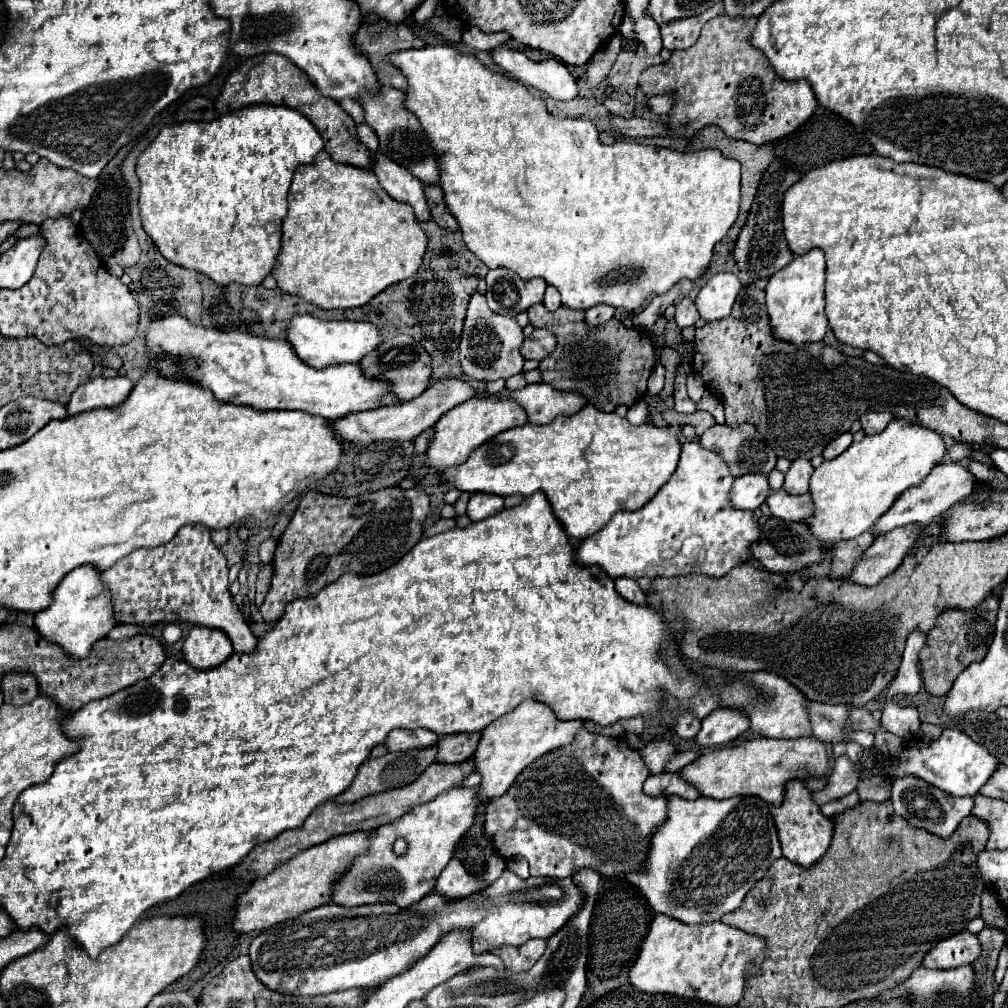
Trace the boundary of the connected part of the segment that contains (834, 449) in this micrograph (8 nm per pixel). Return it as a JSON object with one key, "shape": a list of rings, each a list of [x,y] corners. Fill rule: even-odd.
{"shape":[[[845,432],[845,434],[841,434],[841,436],[837,436],[825,450],[823,450],[823,458],[825,460],[831,460],[831,458],[837,458],[841,452],[845,452],[847,450],[847,446],[853,442],[853,436],[851,436],[851,432]]]}

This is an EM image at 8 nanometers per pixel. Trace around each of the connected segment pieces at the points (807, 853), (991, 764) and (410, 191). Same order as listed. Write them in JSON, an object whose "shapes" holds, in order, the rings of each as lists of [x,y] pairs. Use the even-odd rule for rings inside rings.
{"shapes":[[[[795,780],[787,784],[787,794],[785,794],[783,804],[771,810],[775,824],[777,824],[783,856],[801,866],[815,864],[827,852],[831,838],[833,838],[833,828],[835,828],[833,820],[821,812],[821,808],[815,804],[811,794],[813,792],[801,780]]],[[[947,728],[943,730],[941,738],[931,744],[915,742],[911,740],[903,754],[899,756],[899,768],[895,768],[893,776],[905,776],[913,774],[917,778],[923,778],[931,786],[951,794],[951,796],[973,796],[979,792],[979,788],[993,776],[993,772],[999,768],[999,760],[989,754],[979,742],[971,740],[967,734]]],[[[381,152],[375,154],[375,176],[379,178],[379,184],[383,190],[395,198],[397,202],[409,204],[415,210],[415,216],[419,222],[429,222],[431,220],[431,210],[423,192],[423,184],[407,172],[407,168],[401,168],[399,164],[387,160]]]]}

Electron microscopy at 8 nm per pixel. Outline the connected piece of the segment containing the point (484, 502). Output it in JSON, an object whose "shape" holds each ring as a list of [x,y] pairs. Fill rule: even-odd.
{"shape":[[[479,492],[479,496],[471,496],[469,506],[467,506],[467,516],[471,520],[483,520],[483,518],[489,518],[489,516],[501,512],[501,510],[503,510],[503,496]]]}

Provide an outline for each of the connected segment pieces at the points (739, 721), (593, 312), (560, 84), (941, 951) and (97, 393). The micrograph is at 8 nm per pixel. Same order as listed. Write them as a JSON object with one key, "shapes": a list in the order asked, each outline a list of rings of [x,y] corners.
{"shapes":[[[[717,708],[701,722],[701,730],[695,736],[695,744],[701,748],[721,746],[735,740],[749,728],[749,720],[741,710]]],[[[593,306],[587,310],[585,320],[589,326],[599,326],[599,324],[611,320],[613,314],[615,314],[615,308],[611,308],[611,306]]],[[[497,46],[491,50],[495,64],[509,72],[515,80],[537,88],[539,92],[555,100],[573,100],[579,94],[577,78],[567,66],[555,58],[533,62],[523,52],[511,50],[509,46]]],[[[969,930],[959,932],[947,940],[941,940],[931,952],[923,958],[923,966],[927,968],[959,968],[963,964],[973,964],[981,954],[981,944],[975,934]]],[[[95,376],[89,378],[87,384],[81,384],[67,404],[67,414],[75,416],[93,408],[111,408],[119,406],[131,392],[133,382],[127,376]]]]}

